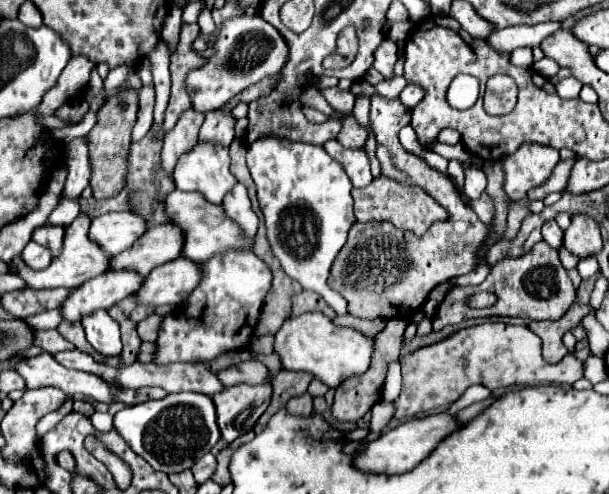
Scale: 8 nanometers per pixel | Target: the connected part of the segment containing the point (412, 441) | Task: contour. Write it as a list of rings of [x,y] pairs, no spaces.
[[[437,413],[423,419],[409,419],[389,429],[387,433],[379,435],[375,441],[369,441],[369,445],[365,445],[365,449],[361,449],[357,457],[353,457],[353,465],[365,473],[383,473],[383,475],[405,473],[415,465],[419,465],[419,461],[423,461],[431,453],[431,449],[437,447],[457,427],[459,425],[447,413]]]

